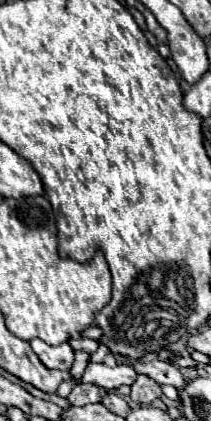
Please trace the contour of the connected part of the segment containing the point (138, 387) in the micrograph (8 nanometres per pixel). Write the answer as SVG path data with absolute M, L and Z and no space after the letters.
M139 375L137 381L131 387L131 401L139 403L139 405L149 405L151 401L155 401L157 397L161 397L161 387L149 377L149 375Z

